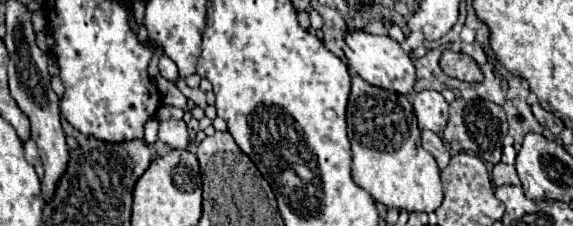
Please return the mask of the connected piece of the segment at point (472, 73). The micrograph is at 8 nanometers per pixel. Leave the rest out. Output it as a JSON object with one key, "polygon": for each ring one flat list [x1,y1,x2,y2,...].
{"polygon":[[444,50,442,52,442,58,440,58,440,68,452,76,452,78,458,78,458,80,464,80,464,82,482,82,484,76,482,76,482,70,480,66,476,64,476,60,464,52,452,52,452,50]]}

